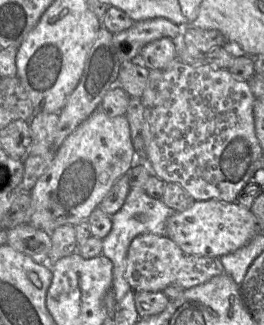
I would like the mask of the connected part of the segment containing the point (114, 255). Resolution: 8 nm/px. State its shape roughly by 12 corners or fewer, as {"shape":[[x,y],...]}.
{"shape":[[130,189],[111,216],[102,255],[113,265],[115,301],[130,286],[126,256],[142,234],[166,236],[174,211],[145,190]]}

